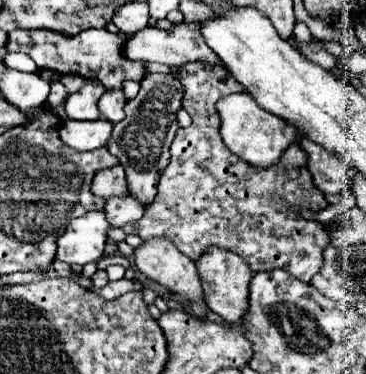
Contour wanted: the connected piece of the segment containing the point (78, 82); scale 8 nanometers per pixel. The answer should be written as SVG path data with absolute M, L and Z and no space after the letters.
M61 75L61 79L59 79L59 81L65 85L67 95L69 95L69 93L79 91L79 89L83 87L83 83L85 83L85 79L83 79L83 77L79 77L79 75Z

